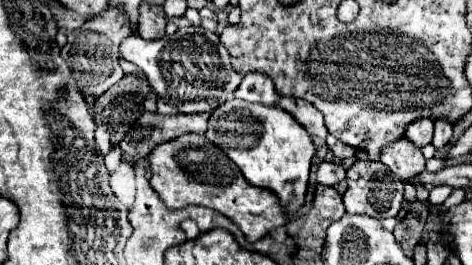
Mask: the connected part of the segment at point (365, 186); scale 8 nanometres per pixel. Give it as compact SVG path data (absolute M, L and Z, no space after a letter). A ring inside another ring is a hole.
M358 160L346 170L346 182L348 182L348 190L344 194L344 206L348 214L368 214L382 220L388 216L396 216L400 212L404 186L400 178L396 178L396 174L388 172L386 164L374 160Z

